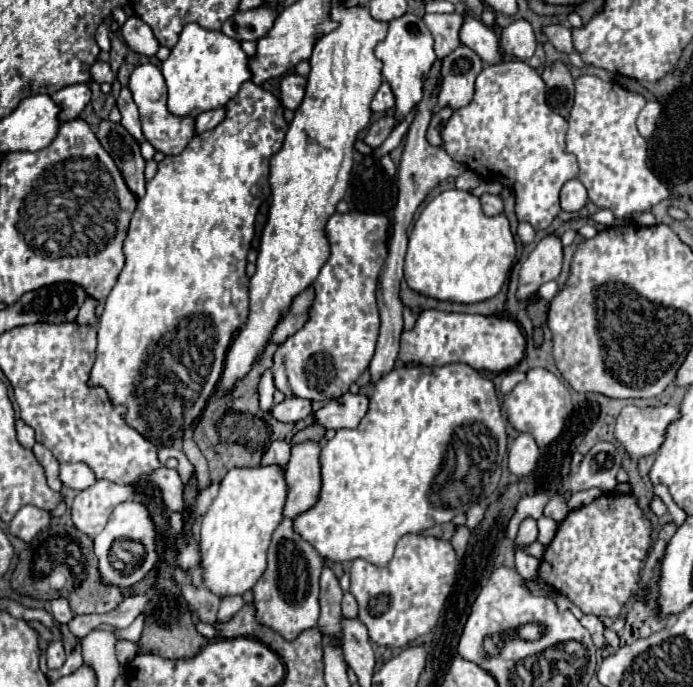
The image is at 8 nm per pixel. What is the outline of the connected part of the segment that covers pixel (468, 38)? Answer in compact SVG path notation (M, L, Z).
M465 14L465 24L461 28L461 42L471 50L475 50L485 64L503 62L497 34L467 14Z

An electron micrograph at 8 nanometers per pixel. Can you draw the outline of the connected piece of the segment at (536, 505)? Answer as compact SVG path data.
M527 494L527 496L523 496L523 498L517 502L515 514L513 514L511 522L509 522L509 528L507 528L509 538L515 540L515 534L517 534L519 524L521 524L525 518L533 516L533 514L541 514L547 502L549 502L549 496L547 496L547 494Z

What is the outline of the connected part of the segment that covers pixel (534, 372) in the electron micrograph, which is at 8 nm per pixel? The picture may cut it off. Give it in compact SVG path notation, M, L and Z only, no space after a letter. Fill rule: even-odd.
M531 368L523 382L519 382L509 394L503 396L503 408L507 412L509 424L519 430L527 432L535 438L539 448L549 446L563 430L567 416L571 414L571 396L563 382L545 368Z

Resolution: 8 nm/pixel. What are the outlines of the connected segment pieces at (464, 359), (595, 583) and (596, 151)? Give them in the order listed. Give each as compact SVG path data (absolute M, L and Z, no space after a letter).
M425 310L417 318L413 330L401 334L399 358L405 364L423 366L445 366L445 364L467 364L481 372L505 372L519 364L525 352L525 336L513 320L479 314L447 314L437 310Z
M609 492L591 502L589 506L583 506L567 514L567 518L559 524L553 542L547 546L541 558L539 578L559 594L567 596L573 604L577 604L583 610L583 614L617 618L623 604L639 592L641 562L645 560L649 546L651 546L651 524L643 518L641 508L637 506L637 498L631 494Z
M583 74L575 78L575 104L569 114L569 132L567 132L567 152L575 154L577 164L579 164L579 180L589 192L589 200L597 208L607 208L615 214L615 218L631 218L637 212L647 212L655 204L671 198L669 190L665 188L663 182L649 170L647 166L647 142L645 138L637 132L635 120L639 110L647 104L647 100L637 94L629 92L617 82L607 82L601 80L599 76Z

